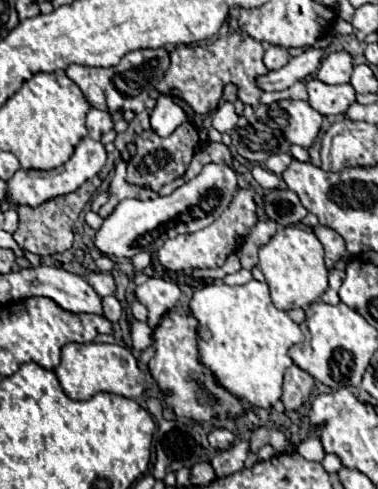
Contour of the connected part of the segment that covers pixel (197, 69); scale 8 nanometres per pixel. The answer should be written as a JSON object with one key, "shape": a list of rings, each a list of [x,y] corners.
{"shape":[[[229,32],[225,38],[219,38],[207,46],[178,45],[171,52],[171,66],[165,72],[163,80],[157,84],[161,94],[177,96],[185,100],[197,114],[211,114],[217,108],[217,102],[223,94],[223,86],[233,82],[243,104],[257,106],[261,90],[255,84],[255,78],[267,74],[263,64],[263,44],[253,40],[243,32]]]}

